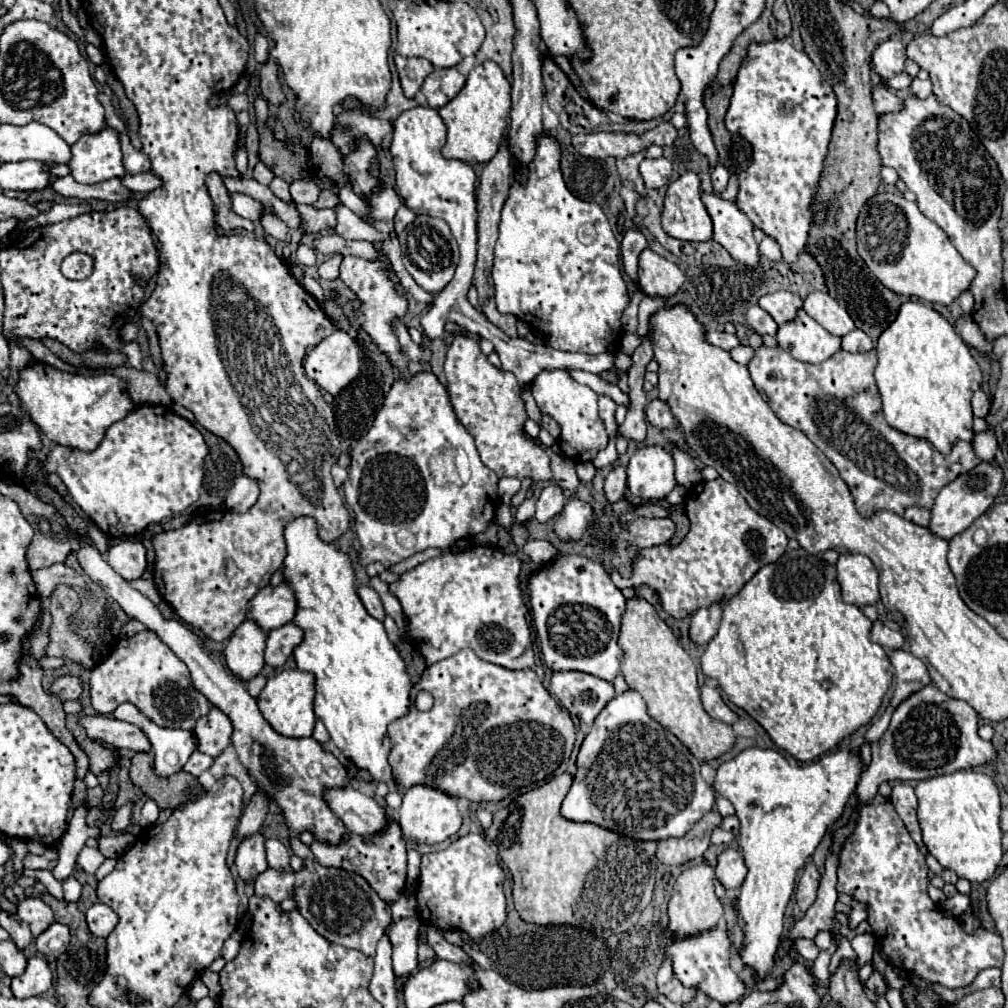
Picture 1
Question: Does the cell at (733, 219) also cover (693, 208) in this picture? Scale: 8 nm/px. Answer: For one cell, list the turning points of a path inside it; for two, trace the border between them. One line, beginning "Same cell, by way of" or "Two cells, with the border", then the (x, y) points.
Two cells, with the border (704, 193), (702, 199), (713, 221), (713, 239)

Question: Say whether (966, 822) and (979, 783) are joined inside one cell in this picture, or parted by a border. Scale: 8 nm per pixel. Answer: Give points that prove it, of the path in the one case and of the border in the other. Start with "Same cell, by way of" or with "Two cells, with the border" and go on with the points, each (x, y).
Same cell, by way of (967, 821), (960, 810)

